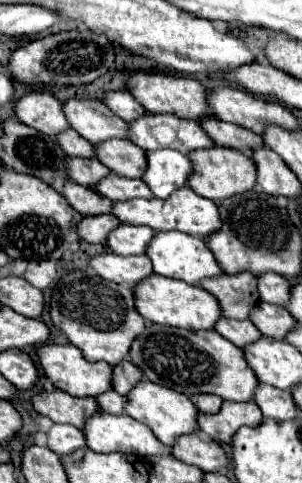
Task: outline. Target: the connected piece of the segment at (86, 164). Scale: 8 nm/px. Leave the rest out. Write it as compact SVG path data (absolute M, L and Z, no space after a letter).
M68 158L68 176L82 186L96 186L112 172L98 158Z

